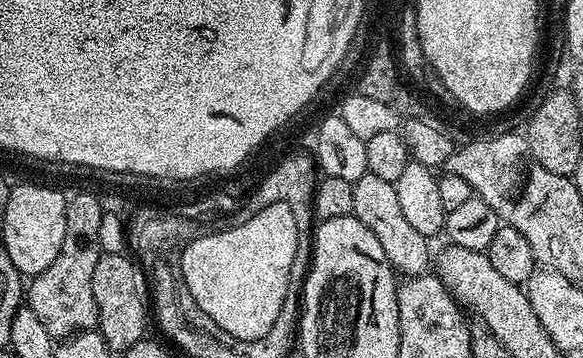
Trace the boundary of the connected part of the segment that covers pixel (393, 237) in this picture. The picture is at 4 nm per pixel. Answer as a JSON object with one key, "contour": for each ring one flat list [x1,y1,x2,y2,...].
{"contour":[[368,173,361,176,361,180,353,183,353,216,361,220,361,224,365,224,369,232,373,232,373,236,377,236,392,270,409,278,428,273,433,262,432,243,408,223,397,201,395,183]]}

